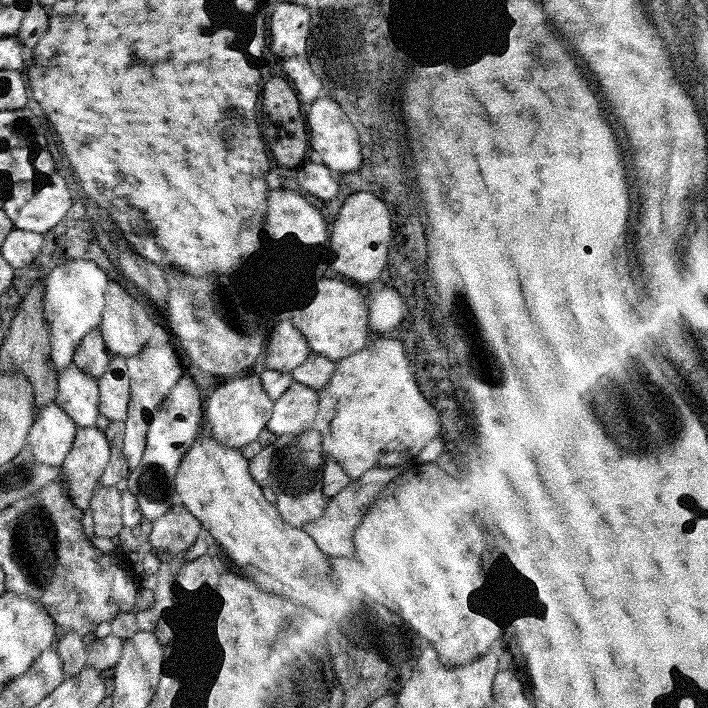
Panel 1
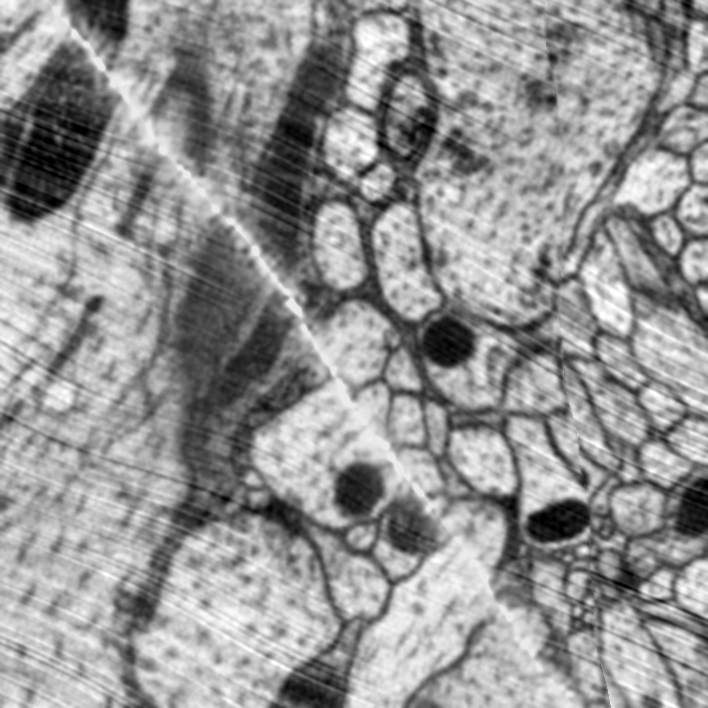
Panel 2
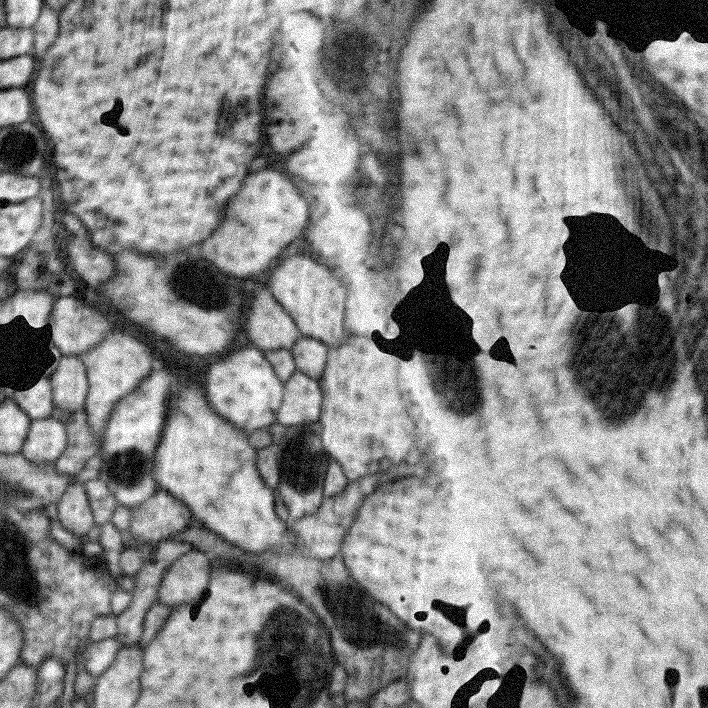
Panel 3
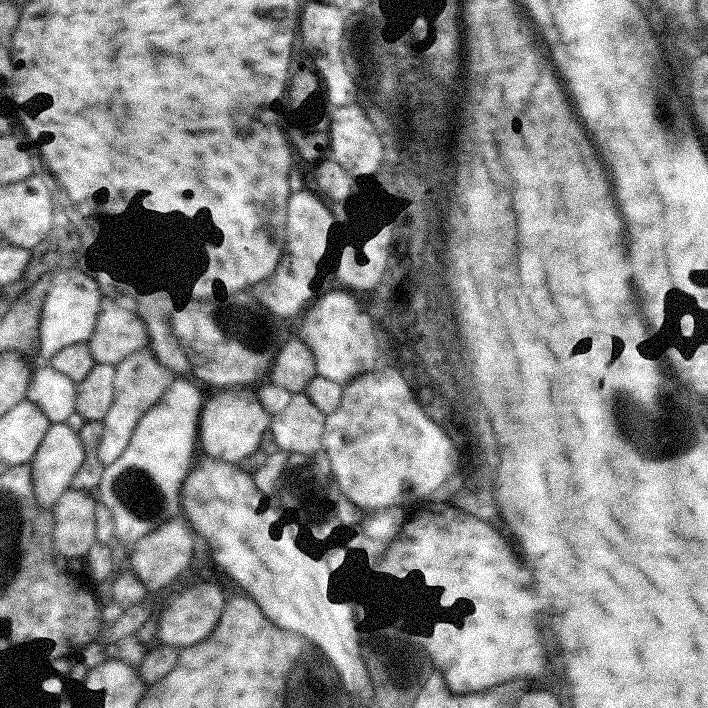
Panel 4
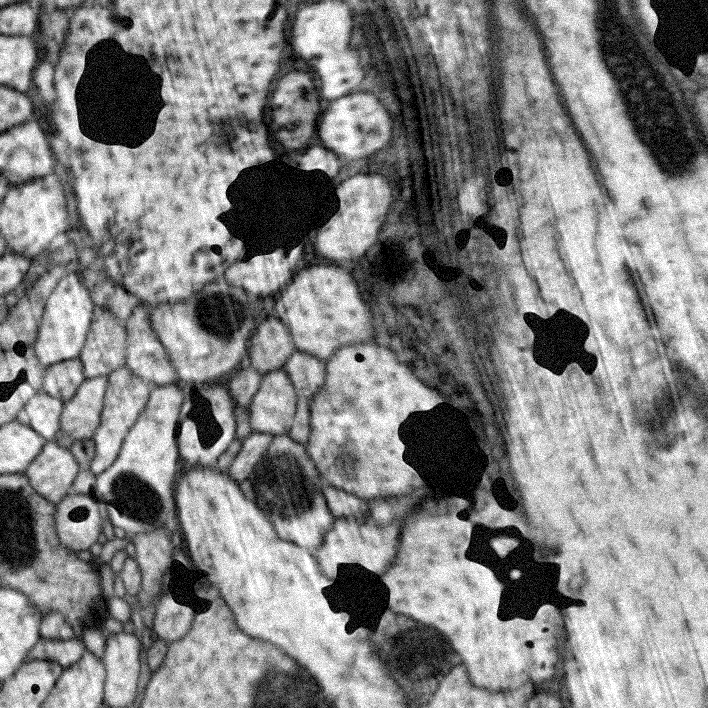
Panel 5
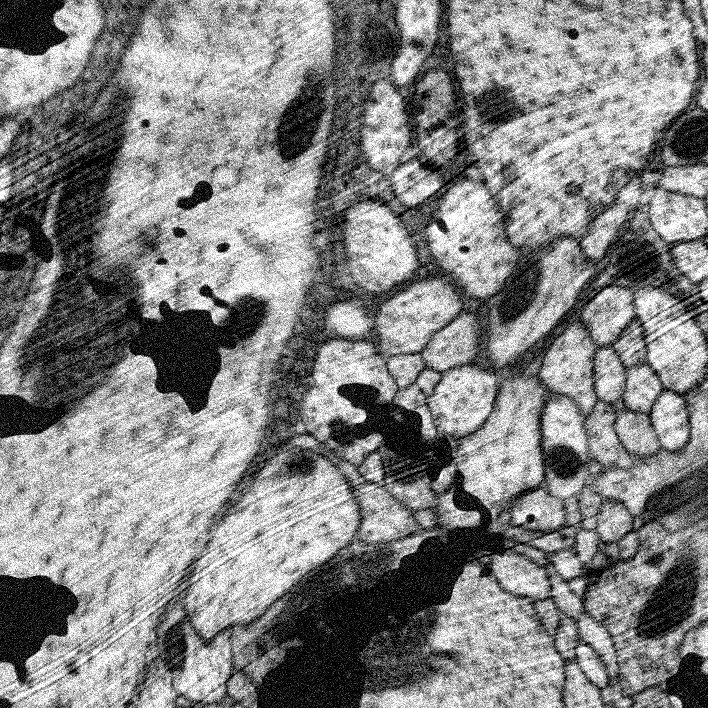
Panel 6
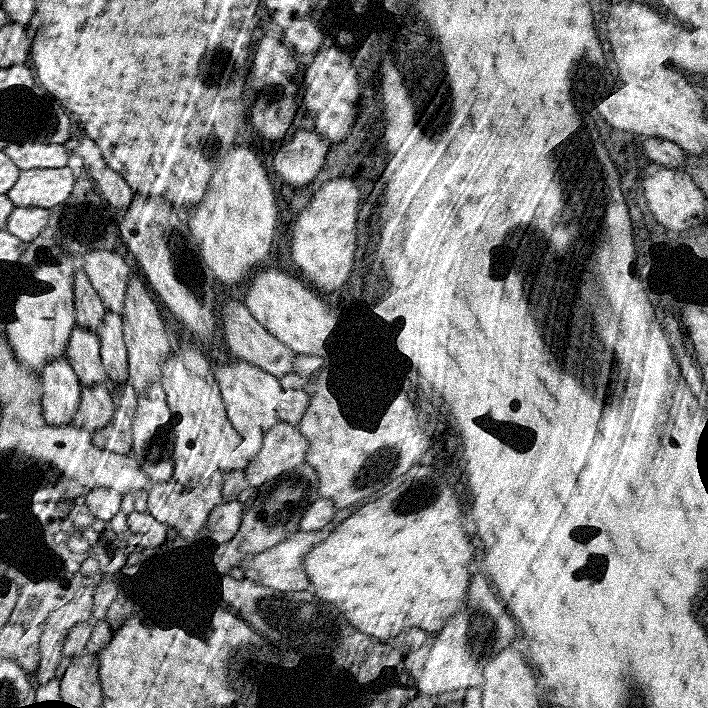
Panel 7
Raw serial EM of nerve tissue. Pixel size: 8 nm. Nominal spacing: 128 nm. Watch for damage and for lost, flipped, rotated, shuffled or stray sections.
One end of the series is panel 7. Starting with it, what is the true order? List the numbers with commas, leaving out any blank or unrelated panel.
7, 6, 3, 1, 4, 5, 2

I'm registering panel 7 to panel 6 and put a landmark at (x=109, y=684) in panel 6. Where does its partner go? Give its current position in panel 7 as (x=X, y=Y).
(x=578, y=689)

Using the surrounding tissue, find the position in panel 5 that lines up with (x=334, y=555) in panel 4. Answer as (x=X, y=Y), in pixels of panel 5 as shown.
(x=312, y=542)

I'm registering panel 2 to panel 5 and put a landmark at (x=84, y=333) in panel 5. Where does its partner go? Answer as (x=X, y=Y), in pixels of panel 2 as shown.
(x=589, y=303)

